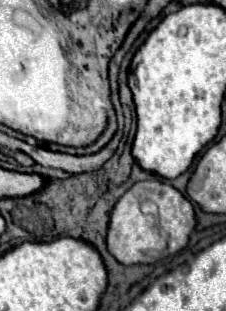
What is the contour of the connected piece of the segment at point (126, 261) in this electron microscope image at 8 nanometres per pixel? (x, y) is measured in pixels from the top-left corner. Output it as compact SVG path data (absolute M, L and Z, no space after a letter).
M156 179L138 181L118 199L110 213L106 247L110 255L122 265L156 263L184 249L194 227L194 207L182 193Z

